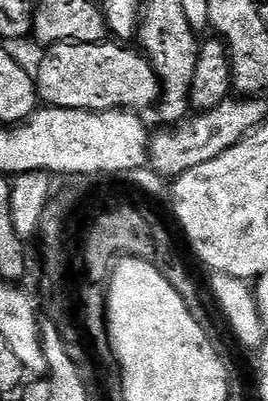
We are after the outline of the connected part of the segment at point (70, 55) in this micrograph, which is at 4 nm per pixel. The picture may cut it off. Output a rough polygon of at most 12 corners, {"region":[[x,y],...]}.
{"region":[[114,40],[41,52],[39,99],[65,110],[145,112],[162,84]]}

